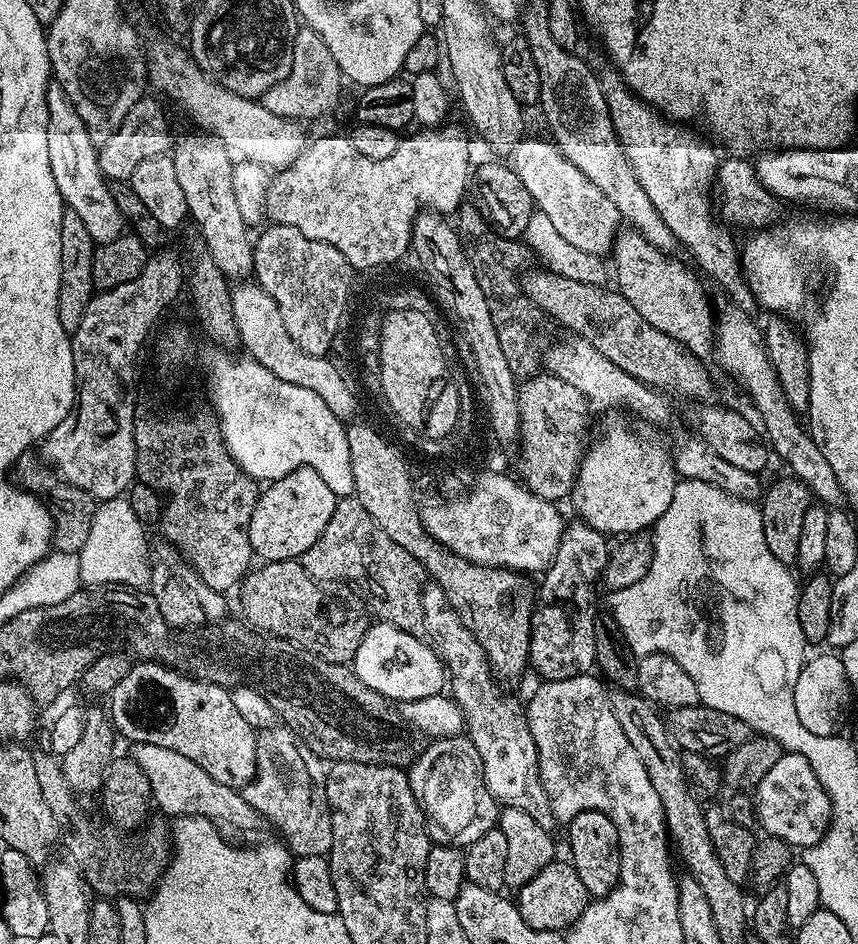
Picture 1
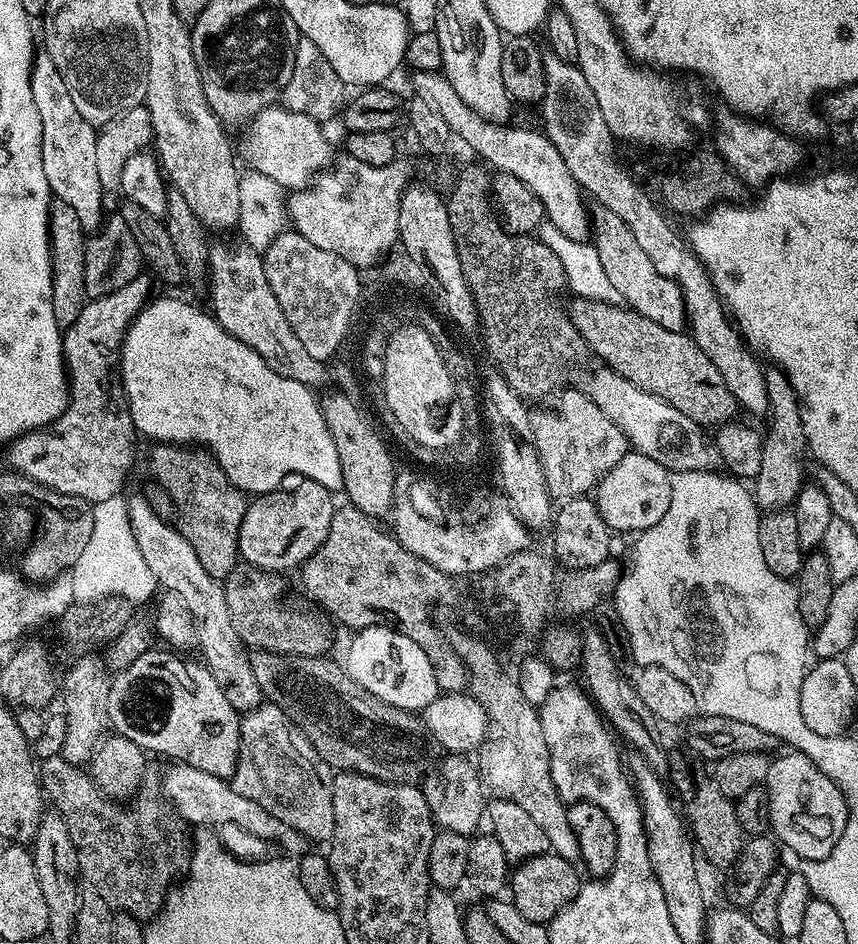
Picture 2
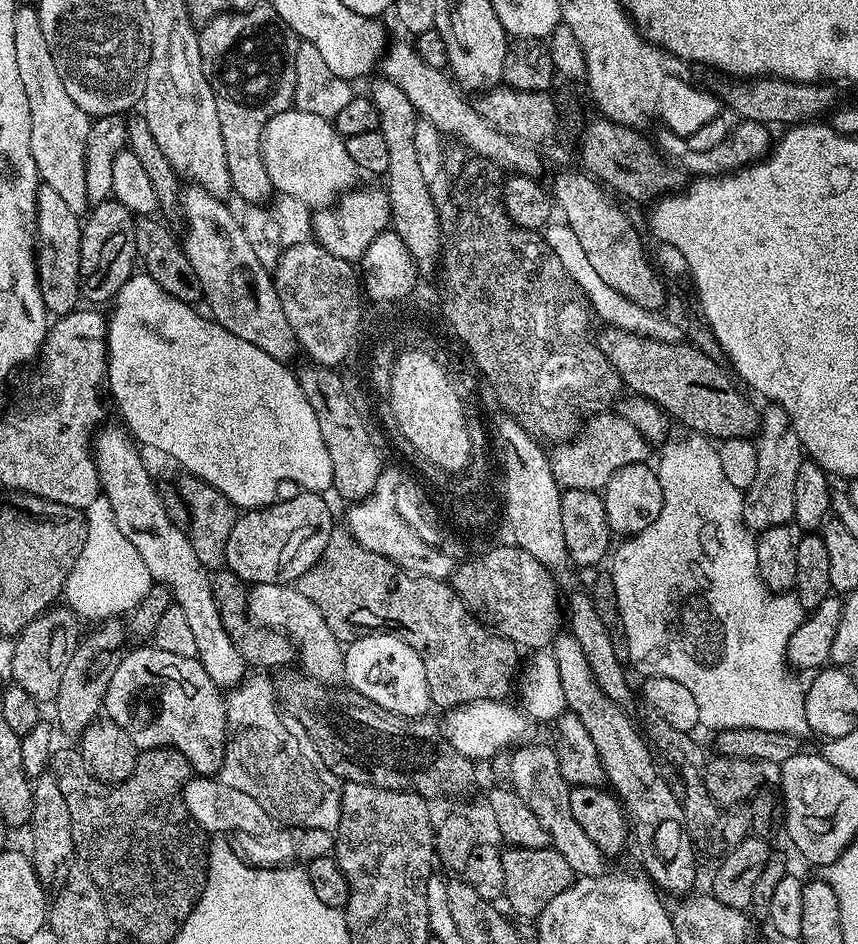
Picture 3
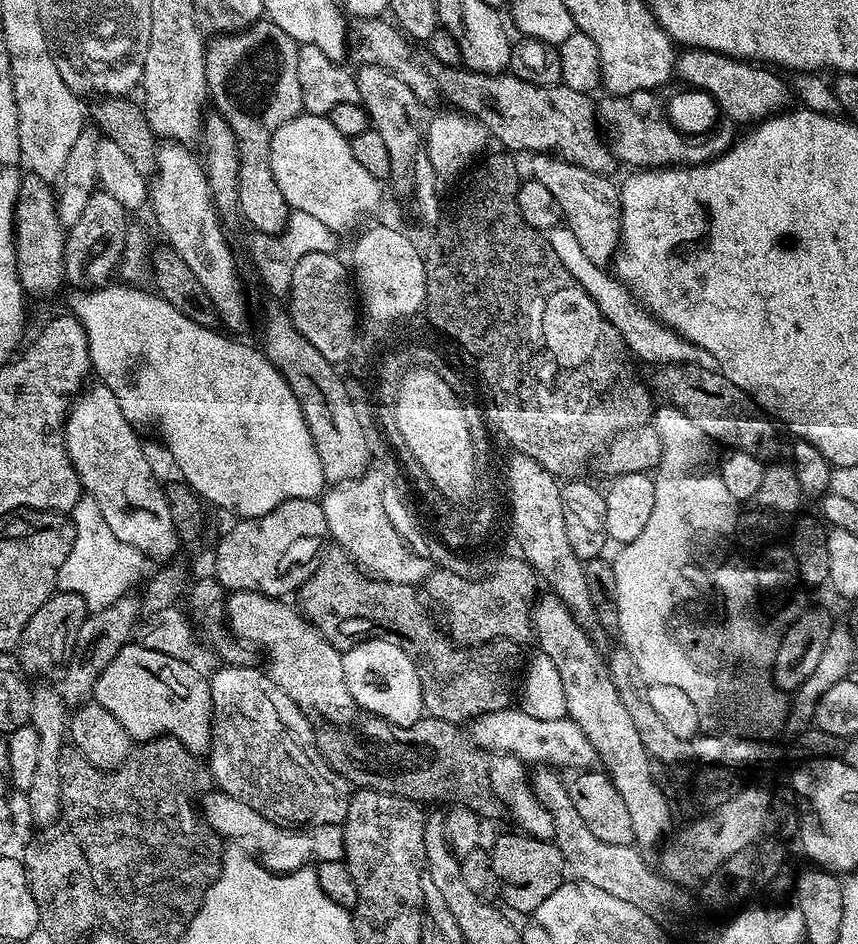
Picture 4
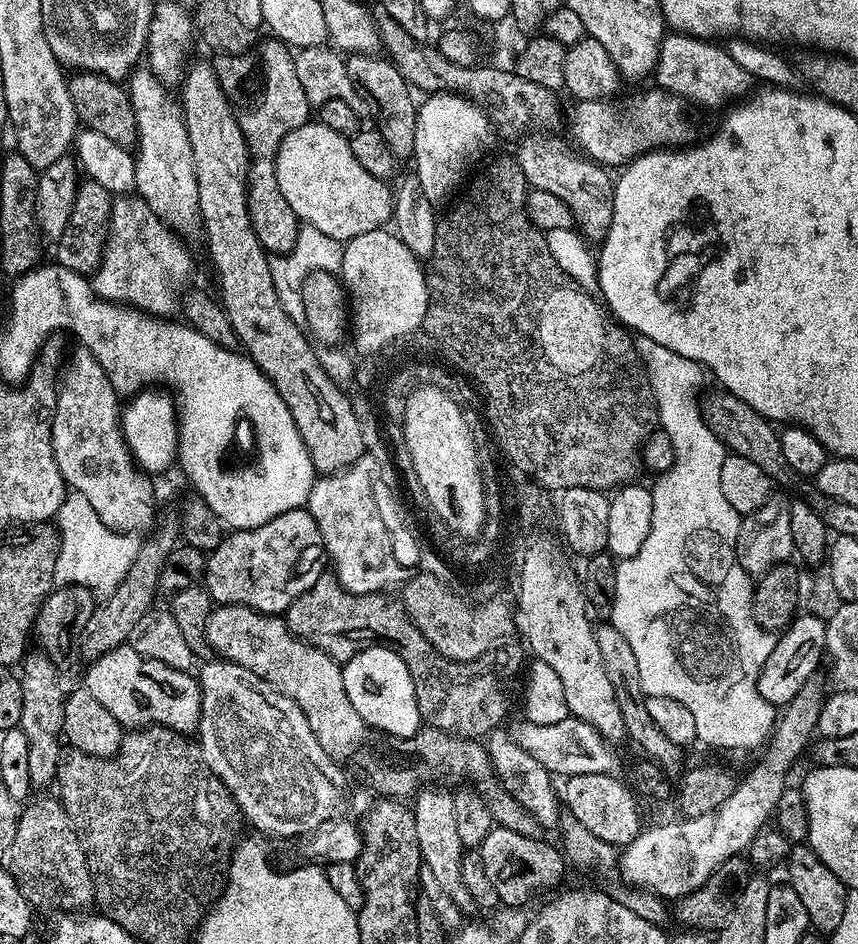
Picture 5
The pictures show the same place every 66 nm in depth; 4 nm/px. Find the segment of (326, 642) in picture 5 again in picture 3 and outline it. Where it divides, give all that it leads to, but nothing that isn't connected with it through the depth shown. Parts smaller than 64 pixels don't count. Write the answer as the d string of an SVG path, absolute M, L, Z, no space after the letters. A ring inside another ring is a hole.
M340 526L330 534L330 542L326 542L326 550L322 550L318 562L314 562L314 566L310 566L310 570L306 570L306 574L302 574L294 585L318 606L326 626L341 642L351 642L365 630L401 636L418 654L418 658L422 658L422 666L426 666L426 686L430 686L430 698L437 709L457 708L479 700L509 699L508 691L511 688L513 691L522 664L517 646L481 623L453 591L447 579L435 580L405 572L382 554L363 548L350 535L347 527Z

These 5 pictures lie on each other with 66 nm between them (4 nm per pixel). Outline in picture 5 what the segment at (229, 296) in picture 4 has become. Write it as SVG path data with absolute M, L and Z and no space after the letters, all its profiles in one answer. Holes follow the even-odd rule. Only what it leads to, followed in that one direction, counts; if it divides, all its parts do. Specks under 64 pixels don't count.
M140 66L127 77L126 87L128 97L134 106L134 118L136 119L136 143L135 147L140 152L136 157L136 187L139 197L146 202L158 216L164 220L175 233L181 237L189 238L201 231L200 203L198 202L198 178L194 174L194 150L190 150L190 134L186 134L186 126L182 119L182 112L175 103L168 101L169 89L154 75L151 68Z

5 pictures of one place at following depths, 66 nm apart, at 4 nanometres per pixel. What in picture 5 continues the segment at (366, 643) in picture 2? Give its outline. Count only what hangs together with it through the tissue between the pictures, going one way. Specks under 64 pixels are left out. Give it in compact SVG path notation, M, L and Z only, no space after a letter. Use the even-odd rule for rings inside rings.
M369 646L349 655L343 665L344 689L355 710L358 710L369 729L377 728L388 738L405 740L422 727L418 702L414 694L414 678L410 678L410 670L406 662L393 648Z

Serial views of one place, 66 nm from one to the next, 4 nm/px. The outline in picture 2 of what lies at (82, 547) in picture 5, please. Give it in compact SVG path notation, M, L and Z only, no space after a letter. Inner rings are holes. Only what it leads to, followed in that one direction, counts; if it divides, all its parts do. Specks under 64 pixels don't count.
M125 497L106 498L92 505L92 513L94 531L90 533L90 542L86 542L86 550L78 554L76 564L70 570L74 601L98 604L102 600L115 598L127 600L133 606L144 604L148 599L151 601L158 592L156 576L150 574L150 566L146 566L146 558L142 558L142 550L138 550L138 542L134 540Z

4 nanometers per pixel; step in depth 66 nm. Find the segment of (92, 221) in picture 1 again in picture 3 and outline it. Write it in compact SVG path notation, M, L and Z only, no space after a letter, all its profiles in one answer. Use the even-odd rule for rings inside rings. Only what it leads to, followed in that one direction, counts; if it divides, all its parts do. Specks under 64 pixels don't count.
M17 7L14 14L14 52L18 54L18 78L26 86L26 102L30 102L30 152L34 154L34 166L38 166L41 181L54 190L77 214L89 211L86 194L86 158L84 143L90 134L92 120L66 94L62 86L62 74L54 66L50 46L46 46L46 34L42 34L40 14L35 7Z

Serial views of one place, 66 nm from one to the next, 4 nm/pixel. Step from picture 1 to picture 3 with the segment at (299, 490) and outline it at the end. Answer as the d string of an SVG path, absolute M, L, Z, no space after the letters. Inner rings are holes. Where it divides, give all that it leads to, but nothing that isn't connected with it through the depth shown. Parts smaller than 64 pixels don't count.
M297 491L297 496L277 499L267 508L254 508L237 515L234 530L226 538L224 564L245 585L289 584L300 579L326 550L332 524L332 508L319 492Z

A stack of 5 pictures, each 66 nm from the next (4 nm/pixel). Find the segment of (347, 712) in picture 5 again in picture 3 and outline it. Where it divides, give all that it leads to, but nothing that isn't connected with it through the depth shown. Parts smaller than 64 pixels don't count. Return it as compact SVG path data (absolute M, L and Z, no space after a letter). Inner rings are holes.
M260 583L253 585L248 594L248 613L261 627L268 627L273 631L284 633L294 644L296 642L300 652L303 673L314 677L329 686L339 685L344 680L344 651L333 631L326 626L326 620L322 618L318 606L311 602L306 594L302 594L295 585Z

